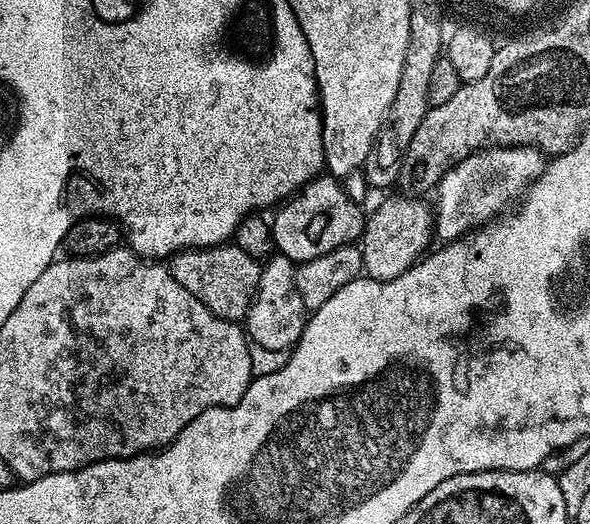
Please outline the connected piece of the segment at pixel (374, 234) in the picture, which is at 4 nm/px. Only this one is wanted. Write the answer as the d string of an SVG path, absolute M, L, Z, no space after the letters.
M406 196L410 198L386 198L374 211L369 211L368 217L364 222L364 229L360 239L360 249L362 252L362 268L365 277L375 278L381 282L392 280L396 276L400 276L403 272L414 265L427 253L430 238L432 239L432 231L434 228L434 215L431 207L425 206L420 199L414 198L418 196Z

